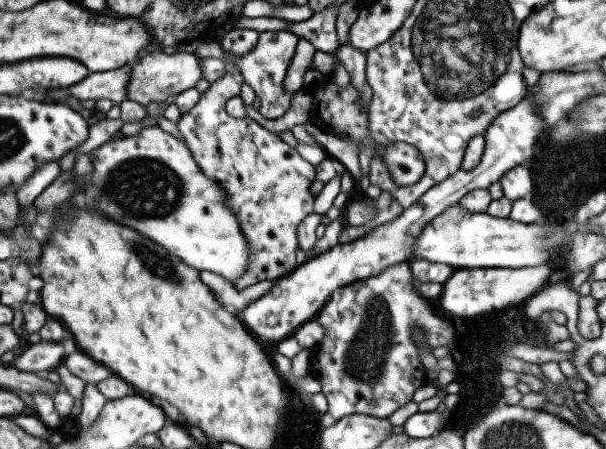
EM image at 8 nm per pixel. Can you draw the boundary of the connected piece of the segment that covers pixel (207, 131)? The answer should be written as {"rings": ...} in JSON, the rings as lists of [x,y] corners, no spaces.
{"rings":[[[233,28],[218,40],[220,48],[226,54],[222,61],[226,73],[216,81],[212,81],[210,87],[199,95],[196,105],[190,111],[181,114],[176,123],[178,131],[184,137],[184,145],[190,150],[198,168],[226,192],[226,206],[234,212],[241,233],[249,244],[251,253],[249,254],[248,270],[232,281],[232,286],[237,291],[254,285],[258,281],[264,281],[264,279],[277,280],[297,266],[294,257],[294,250],[298,248],[295,237],[296,227],[304,216],[314,212],[312,211],[312,200],[314,199],[310,191],[310,184],[316,179],[315,166],[304,161],[295,148],[288,146],[278,138],[278,135],[266,130],[254,119],[233,118],[224,111],[226,100],[237,96],[240,86],[244,83],[238,67],[234,65],[234,58],[238,60],[240,56],[252,50],[256,45],[258,34],[252,29]]]}

